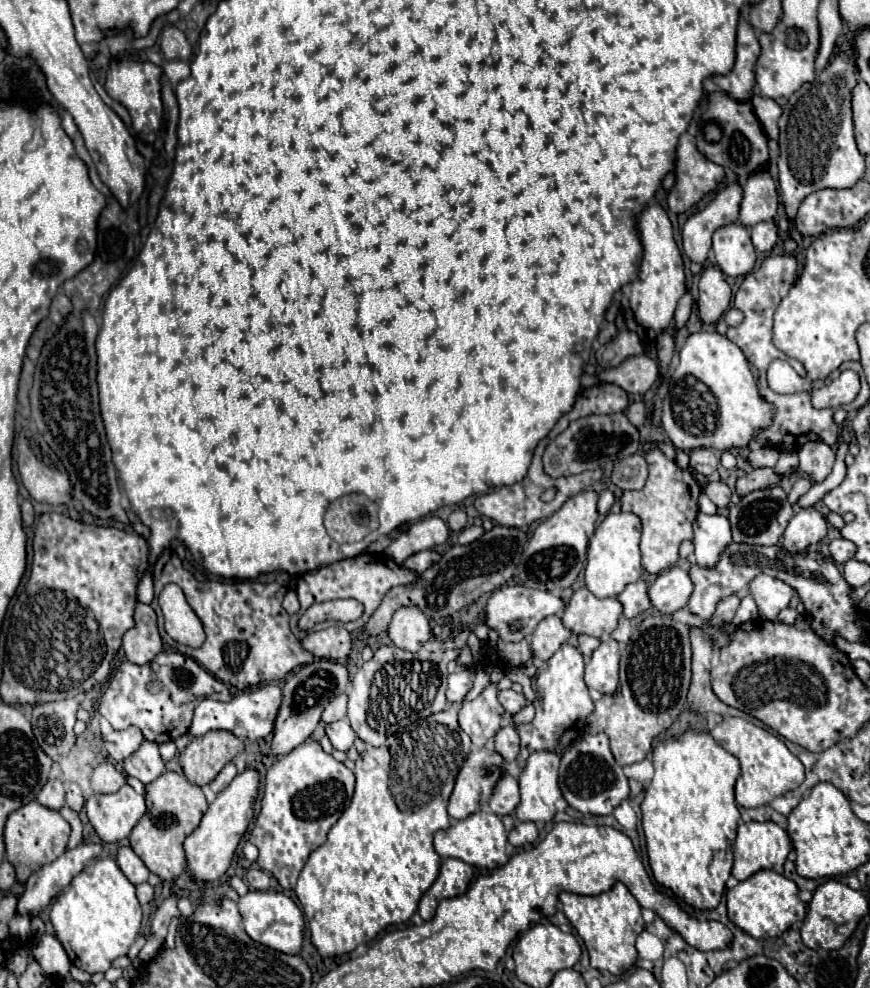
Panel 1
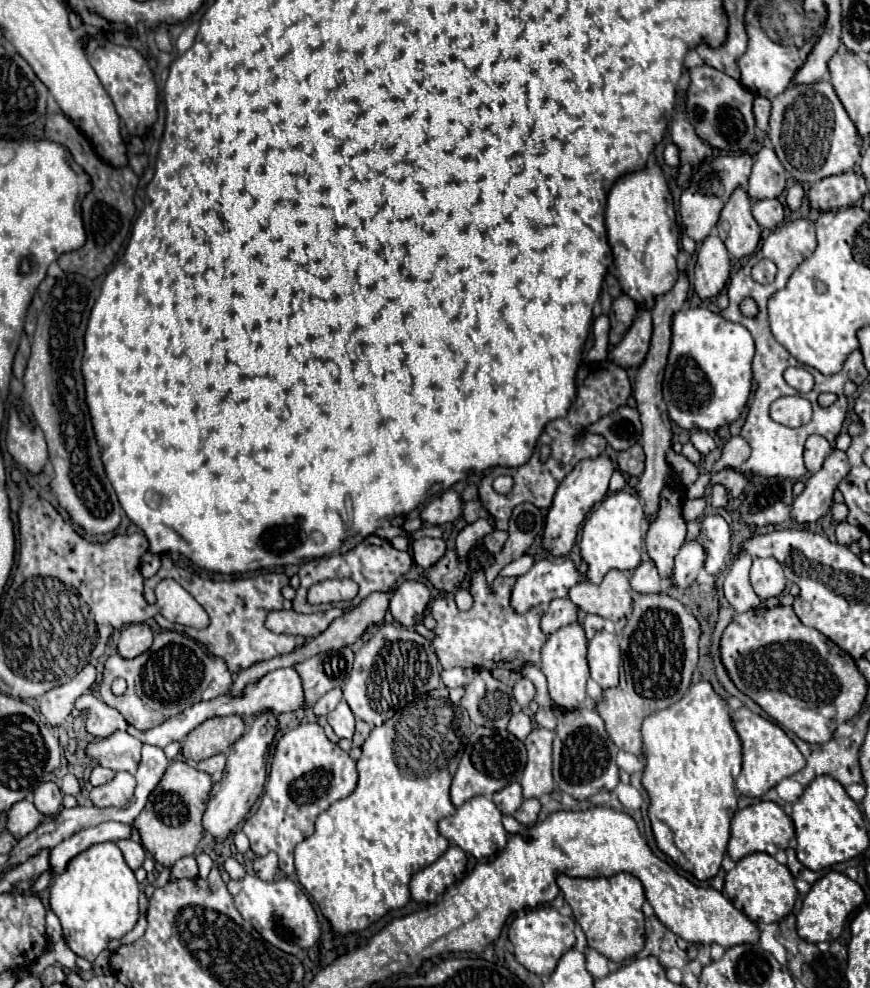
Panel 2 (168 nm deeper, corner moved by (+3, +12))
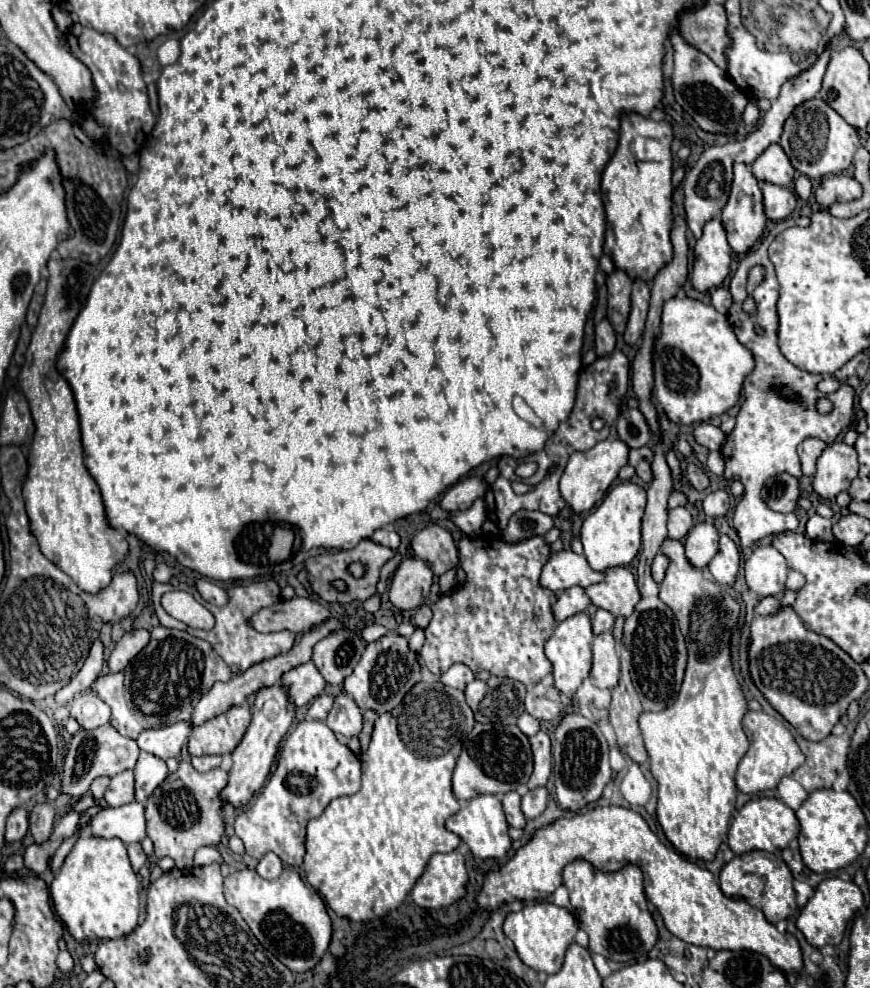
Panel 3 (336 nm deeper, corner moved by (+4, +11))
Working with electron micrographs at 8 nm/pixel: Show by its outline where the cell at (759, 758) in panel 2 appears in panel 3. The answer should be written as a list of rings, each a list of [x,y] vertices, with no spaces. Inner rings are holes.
[[[747,711],[743,717],[743,731],[749,737],[751,745],[745,757],[739,761],[739,769],[735,775],[735,783],[741,793],[759,793],[773,789],[783,777],[791,775],[797,767],[805,763],[805,755],[801,753],[795,737],[779,719],[763,711]]]

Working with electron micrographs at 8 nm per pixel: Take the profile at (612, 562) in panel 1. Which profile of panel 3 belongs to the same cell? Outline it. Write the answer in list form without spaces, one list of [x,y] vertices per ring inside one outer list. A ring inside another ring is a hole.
[[[629,481],[613,485],[603,503],[583,521],[581,543],[585,559],[593,571],[605,573],[609,567],[629,565],[641,549],[641,517],[645,511],[645,489]]]

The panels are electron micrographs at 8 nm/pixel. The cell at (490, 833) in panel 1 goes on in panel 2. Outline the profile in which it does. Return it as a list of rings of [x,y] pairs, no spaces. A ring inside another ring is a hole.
[[[476,796],[468,802],[464,802],[456,810],[454,816],[440,820],[438,828],[440,828],[440,834],[444,838],[448,838],[452,844],[460,846],[464,852],[472,854],[474,858],[492,858],[496,854],[500,854],[508,842],[508,834],[502,826],[502,814],[496,808],[496,804],[486,796]]]

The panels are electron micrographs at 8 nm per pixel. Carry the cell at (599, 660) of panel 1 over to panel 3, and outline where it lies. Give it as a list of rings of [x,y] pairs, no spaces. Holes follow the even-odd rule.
[[[611,631],[597,635],[593,641],[593,669],[589,679],[599,689],[613,689],[619,683],[619,657]]]

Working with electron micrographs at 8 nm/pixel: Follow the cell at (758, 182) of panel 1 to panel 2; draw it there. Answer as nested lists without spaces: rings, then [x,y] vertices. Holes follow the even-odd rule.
[[[774,148],[756,152],[756,162],[748,180],[748,194],[752,200],[776,198],[786,188],[786,170],[780,164]]]

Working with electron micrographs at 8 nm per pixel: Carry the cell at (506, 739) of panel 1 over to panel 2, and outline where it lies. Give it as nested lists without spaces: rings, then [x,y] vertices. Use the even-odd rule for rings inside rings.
[[[514,712],[512,718],[510,718],[510,726],[508,730],[518,736],[518,740],[524,740],[532,730],[534,730],[534,722],[532,722],[532,716],[526,714],[526,712]]]

